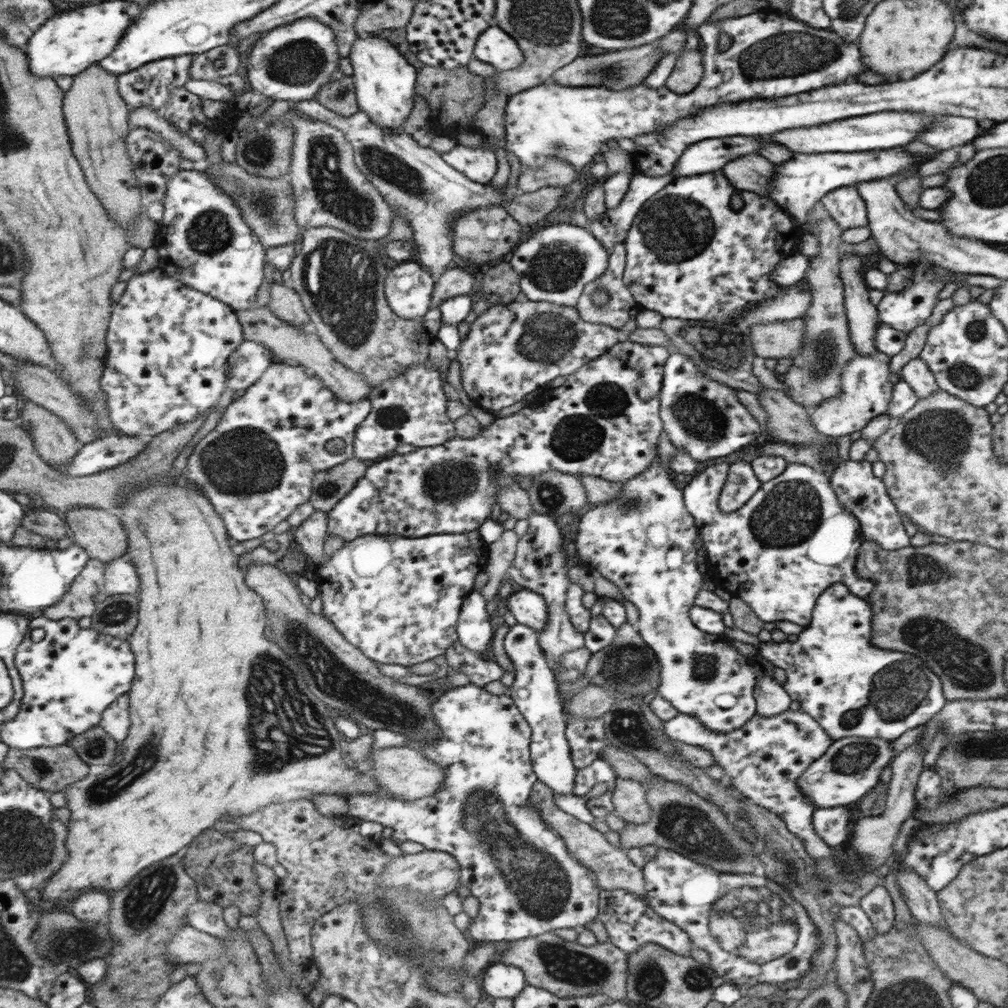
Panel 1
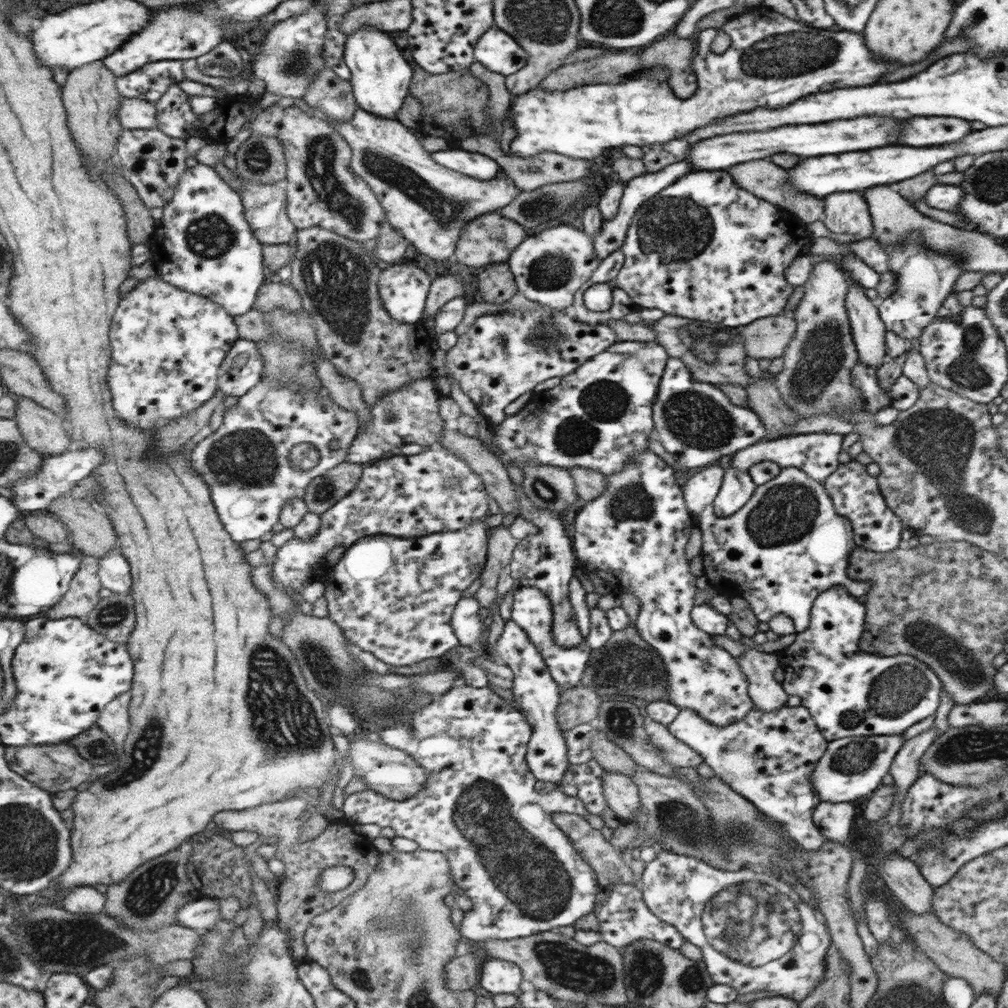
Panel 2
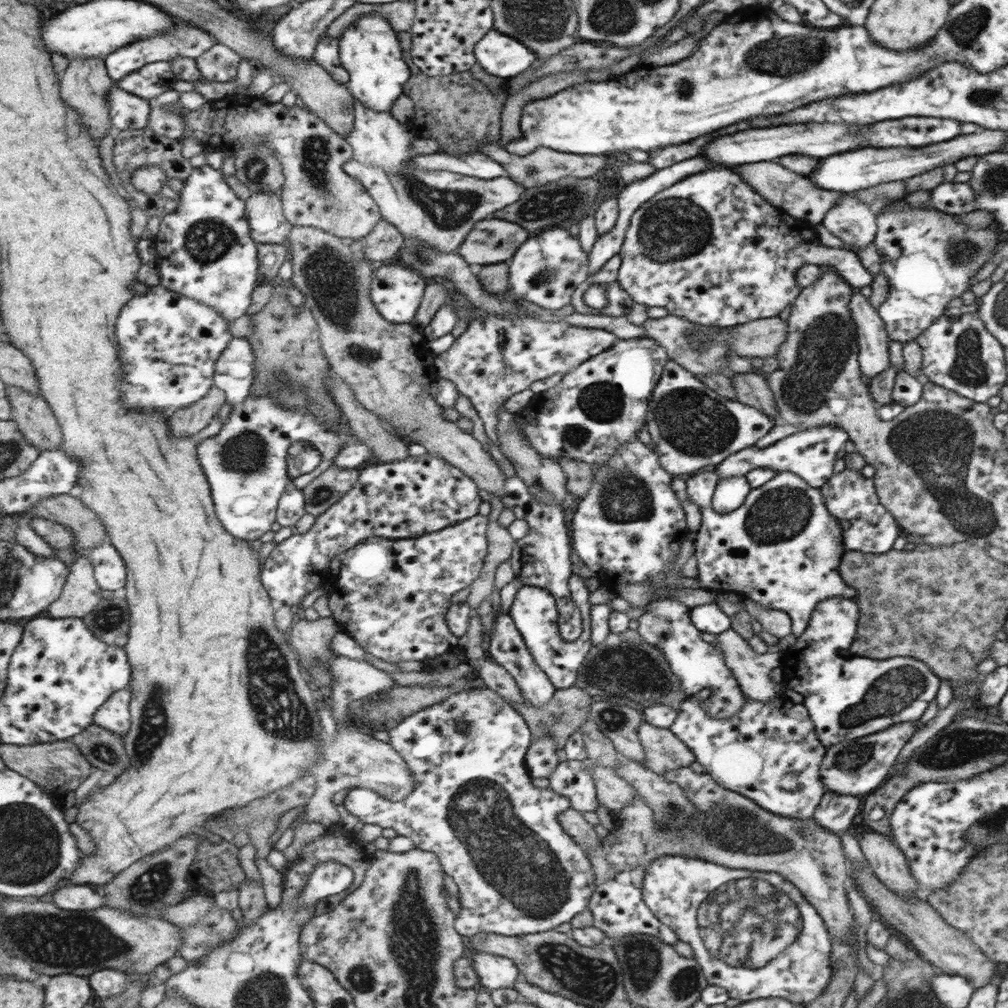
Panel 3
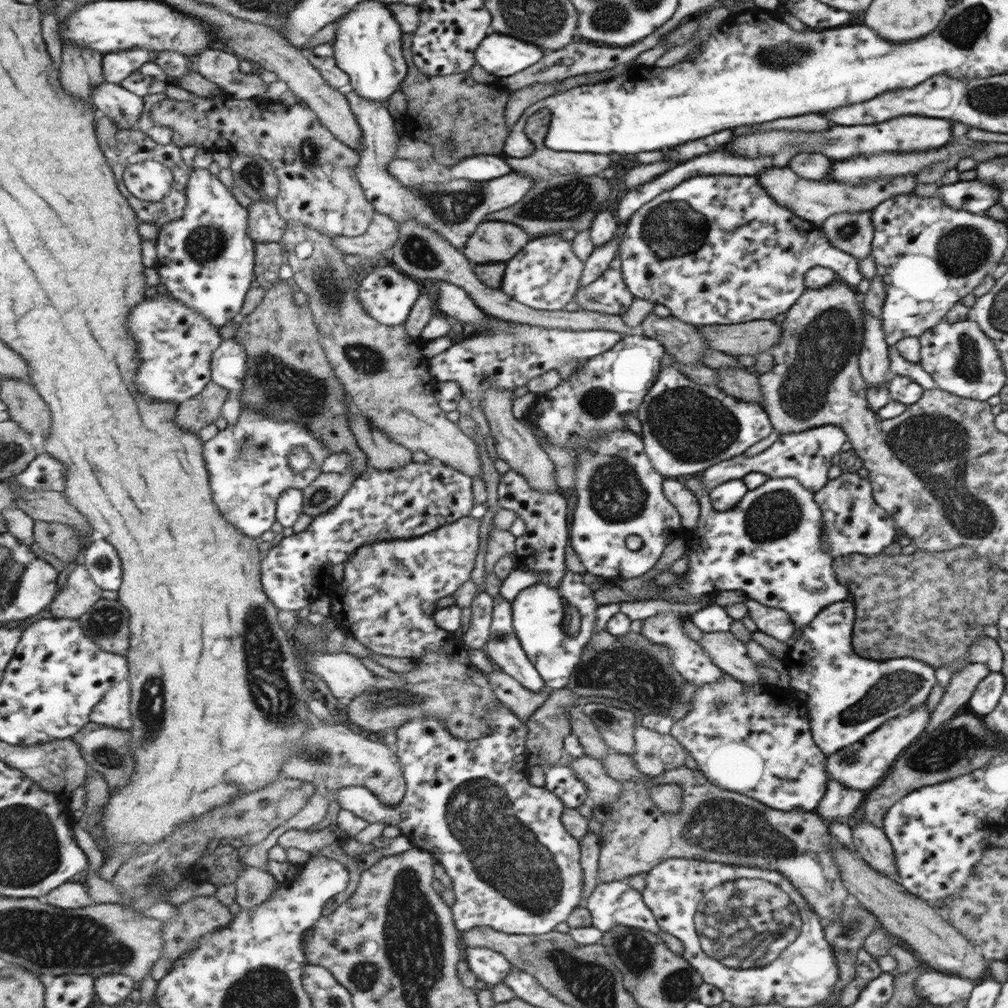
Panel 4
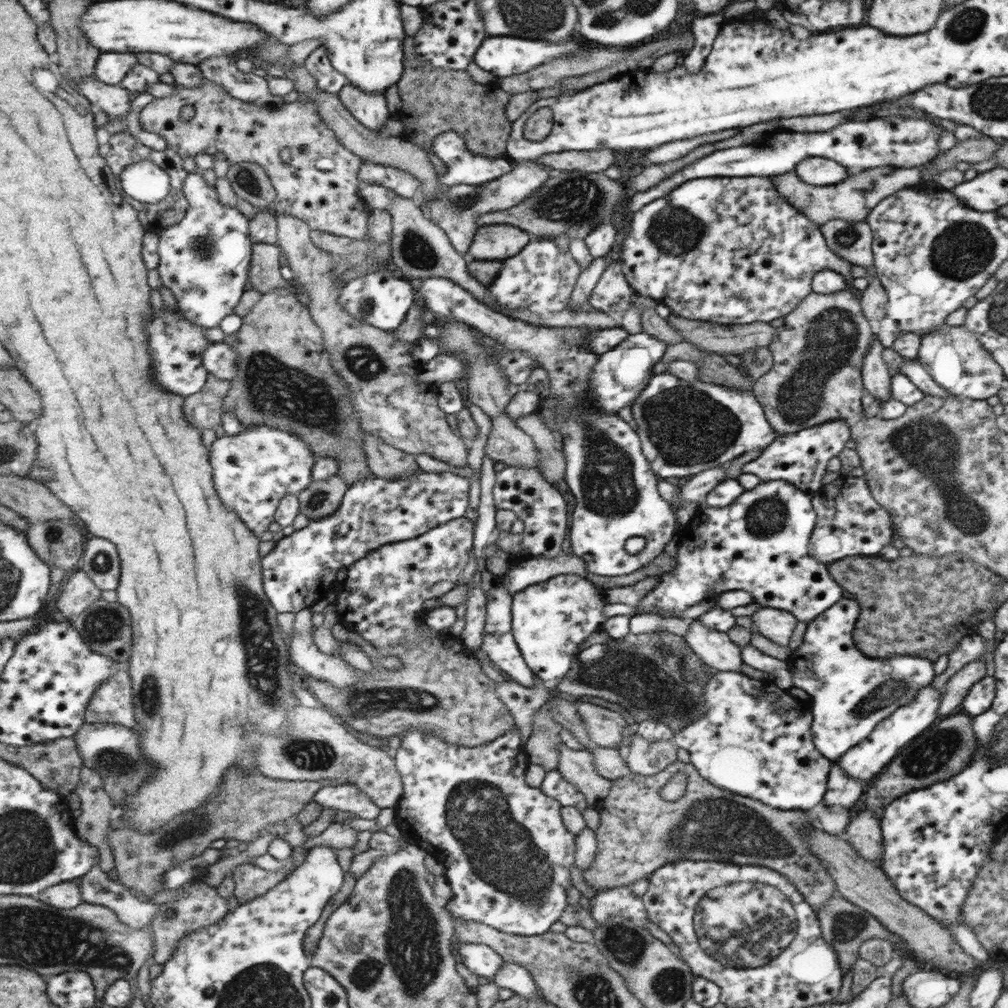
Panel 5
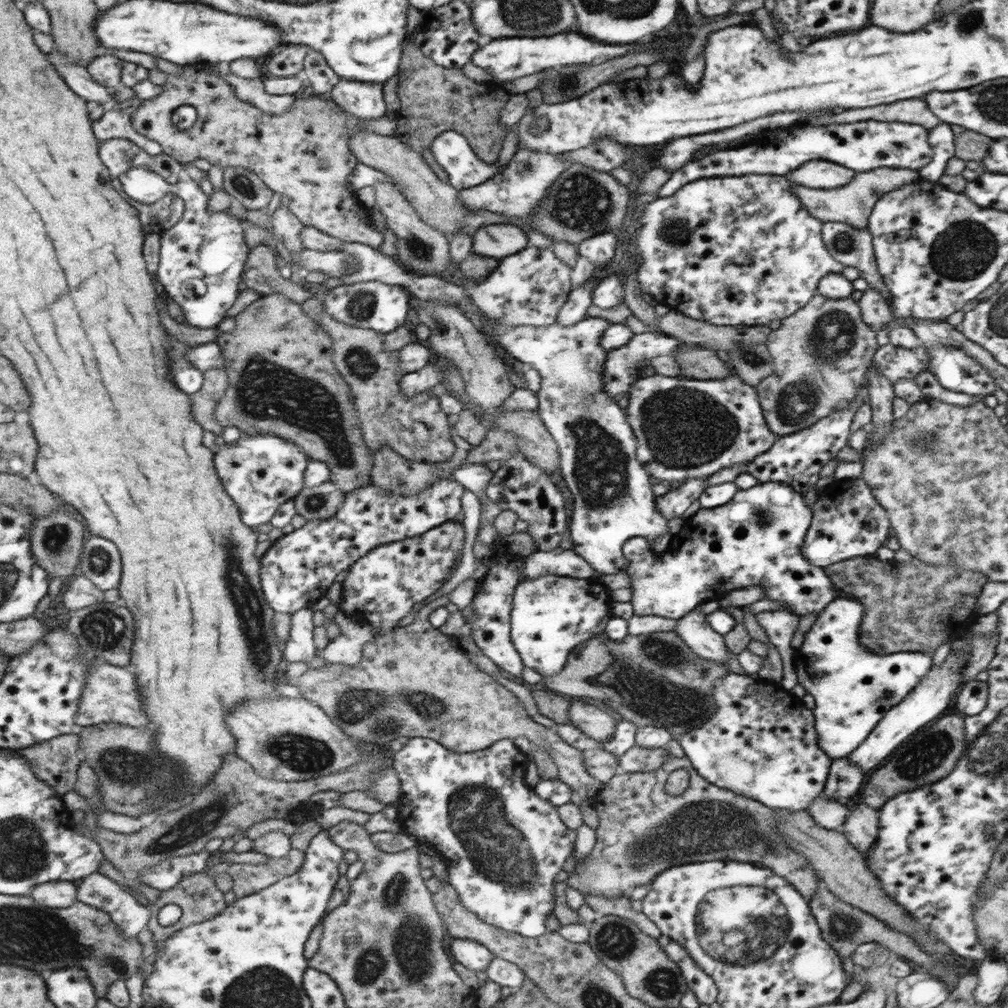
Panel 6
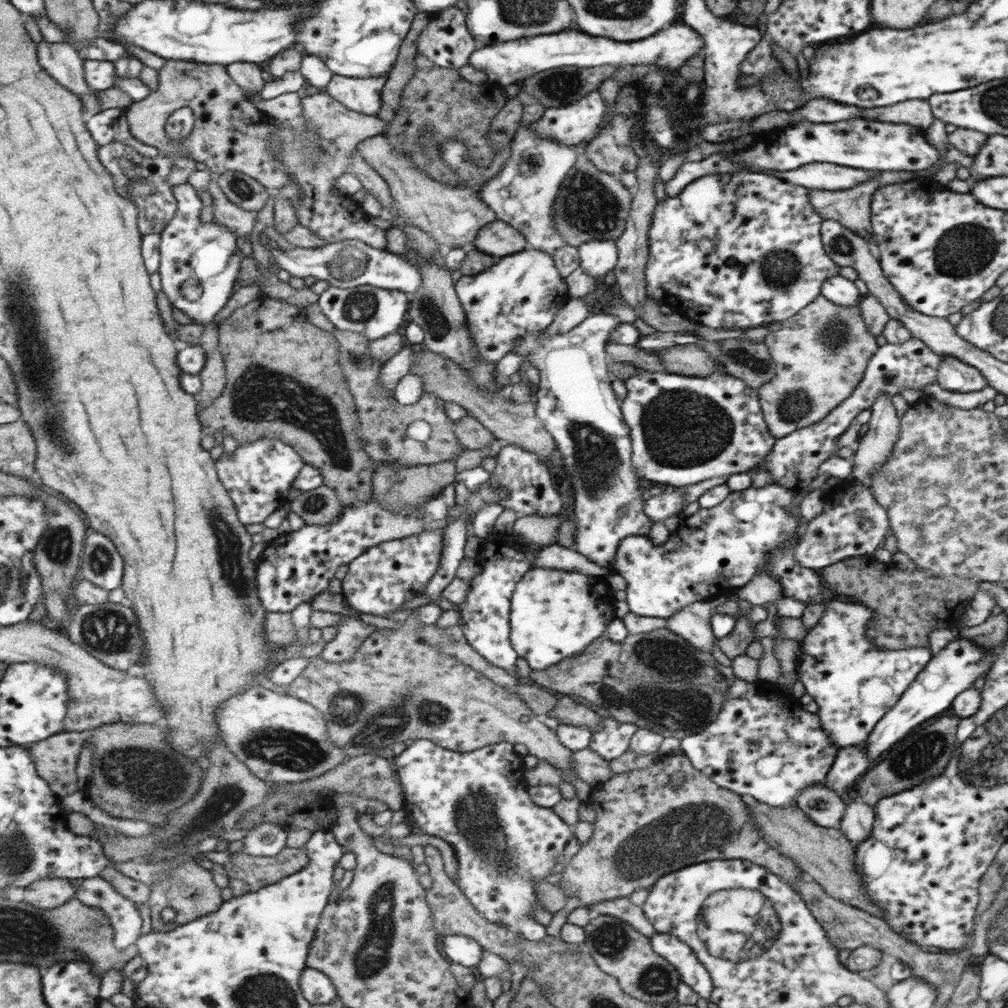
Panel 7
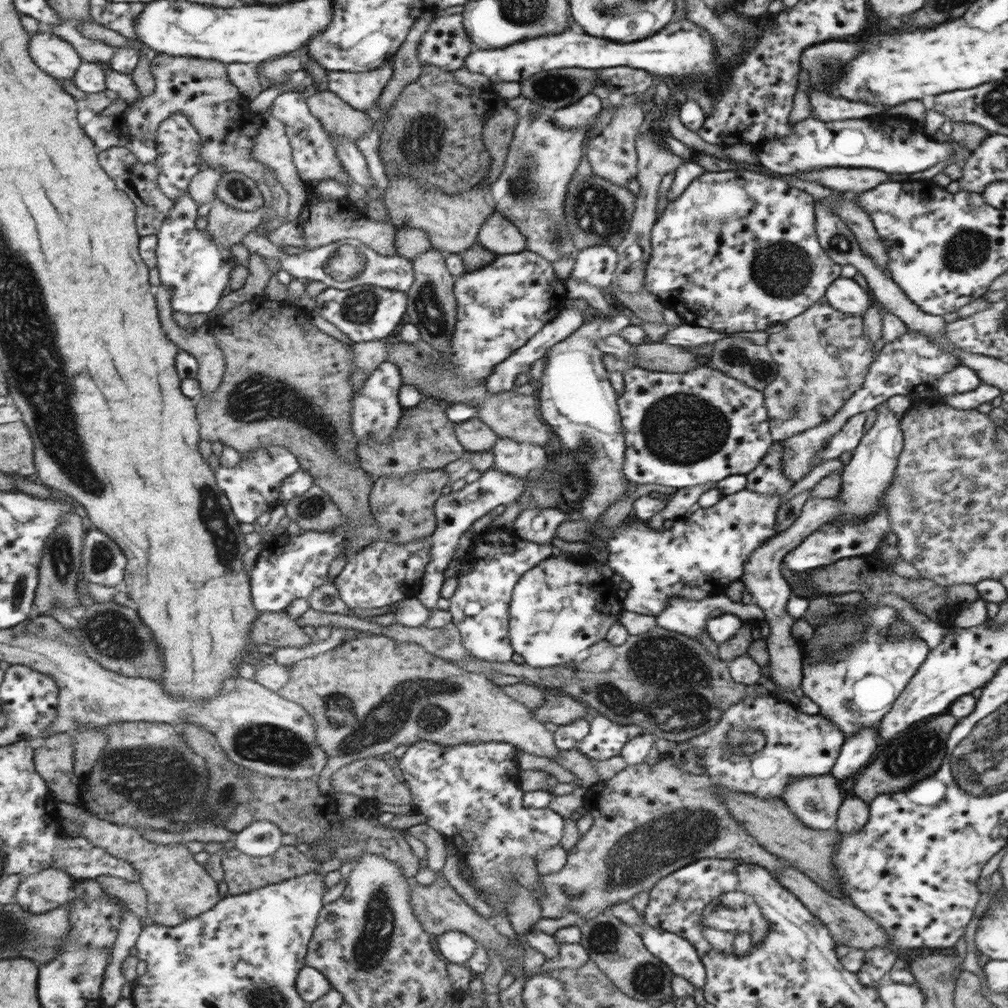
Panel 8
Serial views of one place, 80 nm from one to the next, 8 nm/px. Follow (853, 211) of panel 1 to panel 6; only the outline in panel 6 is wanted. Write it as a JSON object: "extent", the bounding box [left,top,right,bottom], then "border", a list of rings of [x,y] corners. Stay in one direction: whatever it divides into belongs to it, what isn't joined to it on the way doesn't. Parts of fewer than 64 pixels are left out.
{"extent":[821,221,891,312],"border":[[[832,221],[822,224],[821,237],[833,258],[845,267],[858,270],[860,277],[867,282],[868,289],[877,291],[891,312],[891,296],[878,272],[872,236],[867,228],[855,229],[851,225]]]}

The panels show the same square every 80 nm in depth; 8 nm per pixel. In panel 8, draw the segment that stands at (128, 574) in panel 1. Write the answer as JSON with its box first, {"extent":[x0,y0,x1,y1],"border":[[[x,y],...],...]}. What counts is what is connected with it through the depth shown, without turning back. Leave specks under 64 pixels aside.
{"extent":[81,527,129,586],"border":[[[93,527],[88,531],[82,561],[81,574],[88,583],[123,586],[129,560],[121,546],[103,530]]]}

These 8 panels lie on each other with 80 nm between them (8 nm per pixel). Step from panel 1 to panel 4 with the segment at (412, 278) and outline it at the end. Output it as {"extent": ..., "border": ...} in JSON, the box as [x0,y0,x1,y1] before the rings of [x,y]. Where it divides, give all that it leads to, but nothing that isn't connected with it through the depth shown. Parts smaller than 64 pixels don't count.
{"extent":[357,266,419,326],"border":[[[374,266],[361,280],[357,288],[357,297],[361,301],[361,307],[365,314],[371,316],[379,324],[385,326],[398,326],[408,318],[409,311],[416,304],[419,296],[419,286],[411,278],[405,278],[403,274],[395,272],[389,266]]]}

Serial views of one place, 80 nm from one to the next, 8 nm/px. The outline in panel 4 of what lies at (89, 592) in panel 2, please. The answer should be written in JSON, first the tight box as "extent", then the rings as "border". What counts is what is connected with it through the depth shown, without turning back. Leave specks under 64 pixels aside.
{"extent":[50,563,103,618],"border":[[[85,563],[73,566],[74,570],[50,604],[50,610],[57,618],[80,618],[94,608],[103,594],[103,589],[91,578]]]}

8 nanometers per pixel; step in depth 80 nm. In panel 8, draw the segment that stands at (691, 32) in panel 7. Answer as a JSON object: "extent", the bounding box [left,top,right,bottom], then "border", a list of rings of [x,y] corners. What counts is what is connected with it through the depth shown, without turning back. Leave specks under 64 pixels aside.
{"extent":[462,19,718,83],"border":[[[687,19],[673,20],[671,24],[663,27],[657,31],[655,35],[648,36],[643,40],[637,40],[632,43],[617,43],[604,38],[597,38],[589,36],[578,29],[566,29],[555,35],[538,36],[537,38],[520,40],[509,44],[505,48],[493,48],[491,50],[473,50],[464,58],[462,67],[466,68],[469,72],[477,72],[486,76],[489,82],[494,83],[497,81],[503,82],[523,82],[529,76],[541,72],[541,70],[551,70],[553,68],[584,68],[597,70],[602,68],[629,66],[645,70],[650,75],[656,76],[676,76],[686,77],[691,74],[700,76],[703,83],[714,76],[714,72],[718,72],[716,65],[716,48],[714,47],[714,40],[712,36],[704,28],[699,25],[693,24]]]}

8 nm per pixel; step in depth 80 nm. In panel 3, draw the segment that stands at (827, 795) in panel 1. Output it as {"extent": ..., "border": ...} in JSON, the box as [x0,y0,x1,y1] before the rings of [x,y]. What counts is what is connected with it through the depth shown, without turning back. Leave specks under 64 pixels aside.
{"extent":[820,720,917,796],"border":[[[917,720],[907,723],[897,723],[887,730],[879,731],[855,740],[844,740],[832,744],[824,752],[823,762],[820,764],[820,777],[824,790],[838,795],[862,796],[875,791],[891,774],[893,764],[899,758],[904,744],[912,738],[916,731]]]}

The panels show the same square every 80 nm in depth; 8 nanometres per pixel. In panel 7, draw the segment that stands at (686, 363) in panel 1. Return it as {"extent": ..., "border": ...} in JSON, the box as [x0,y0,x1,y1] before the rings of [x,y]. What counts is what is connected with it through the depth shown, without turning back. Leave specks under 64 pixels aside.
{"extent":[619,369,776,488],"border":[[[641,369],[634,376],[625,379],[624,385],[626,396],[623,400],[619,400],[619,404],[621,405],[621,412],[623,412],[623,419],[631,430],[631,461],[635,471],[639,473],[639,477],[645,483],[670,484],[677,488],[680,486],[687,487],[690,484],[701,482],[701,480],[707,480],[707,478],[719,478],[719,476],[729,476],[741,472],[748,473],[772,450],[772,446],[776,443],[776,438],[771,437],[771,434],[767,431],[756,389],[748,387],[740,378],[735,378],[721,370],[700,377],[681,376],[678,373],[650,372]]]}

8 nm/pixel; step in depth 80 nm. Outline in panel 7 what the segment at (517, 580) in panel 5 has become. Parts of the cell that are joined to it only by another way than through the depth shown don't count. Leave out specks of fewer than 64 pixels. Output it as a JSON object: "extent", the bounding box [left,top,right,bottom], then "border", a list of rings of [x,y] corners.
{"extent":[532,543,612,578],"border":[[[556,543],[540,547],[532,562],[532,567],[575,571],[579,574],[598,576],[599,578],[612,573],[612,570],[591,562],[586,556],[573,550],[573,547],[568,549]]]}

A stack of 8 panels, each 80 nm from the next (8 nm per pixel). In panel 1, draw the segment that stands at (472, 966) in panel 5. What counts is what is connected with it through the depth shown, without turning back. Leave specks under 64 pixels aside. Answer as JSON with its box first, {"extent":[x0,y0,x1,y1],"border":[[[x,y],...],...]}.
{"extent":[479,962,525,999],"border":[[[491,962],[479,977],[484,980],[484,989],[490,999],[513,998],[525,986],[521,969],[503,963]]]}

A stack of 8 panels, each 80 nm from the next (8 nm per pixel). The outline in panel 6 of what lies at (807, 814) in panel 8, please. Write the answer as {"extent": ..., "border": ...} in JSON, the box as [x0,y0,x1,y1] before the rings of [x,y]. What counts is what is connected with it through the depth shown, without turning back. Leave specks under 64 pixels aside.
{"extent":[805,792,850,830],"border":[[[822,792],[808,802],[805,810],[821,828],[840,830],[850,806],[826,797]]]}

